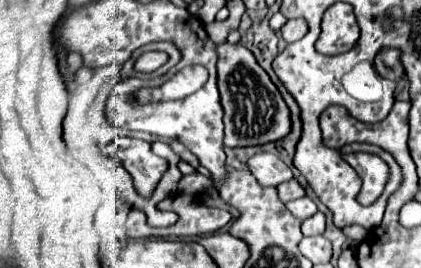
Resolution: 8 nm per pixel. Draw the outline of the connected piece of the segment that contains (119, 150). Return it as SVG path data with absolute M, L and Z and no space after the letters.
M117 137L105 147L105 155L119 159L127 173L133 177L133 185L139 195L149 197L167 169L167 161L151 151L151 143L141 139Z

